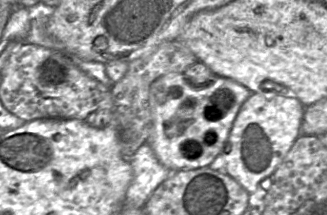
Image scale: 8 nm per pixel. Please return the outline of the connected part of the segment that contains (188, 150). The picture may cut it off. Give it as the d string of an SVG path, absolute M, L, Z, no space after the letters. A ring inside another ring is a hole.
M183 73L165 74L150 87L152 127L146 143L173 172L209 167L222 153L233 123L251 93L246 86L222 76L207 86L195 86Z

